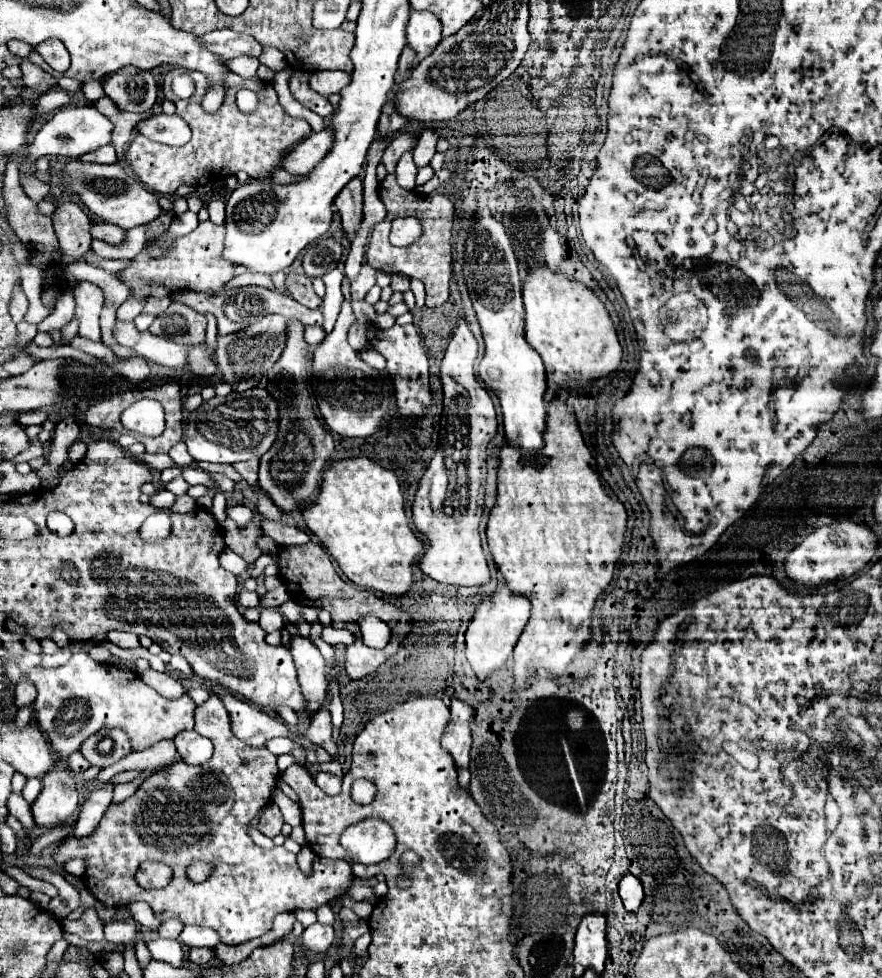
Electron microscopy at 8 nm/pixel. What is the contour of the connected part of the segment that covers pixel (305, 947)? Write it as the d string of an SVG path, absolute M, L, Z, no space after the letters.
M314 923L310 927L304 929L302 933L302 941L296 945L298 951L312 951L312 953L324 953L334 941L334 929L330 925L320 925Z

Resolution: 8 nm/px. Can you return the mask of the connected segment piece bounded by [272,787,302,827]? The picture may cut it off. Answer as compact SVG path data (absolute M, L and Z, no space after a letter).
M276 787L272 791L272 801L280 807L284 822L290 824L292 827L302 824L302 813L301 808L296 801L292 801L288 795L284 795L280 791L280 787Z

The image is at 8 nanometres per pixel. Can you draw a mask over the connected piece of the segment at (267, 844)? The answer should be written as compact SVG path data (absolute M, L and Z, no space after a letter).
M248 825L248 835L252 837L252 841L254 841L258 847L264 847L264 849L272 849L272 847L274 847L272 839L266 837L266 835L262 835L254 825Z

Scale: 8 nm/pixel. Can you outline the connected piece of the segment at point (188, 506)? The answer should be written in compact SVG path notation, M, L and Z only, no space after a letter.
M182 495L176 499L172 511L178 511L178 513L186 513L186 511L192 511L196 507L196 501L190 497L190 495Z

